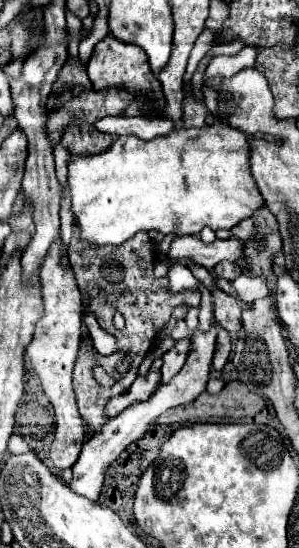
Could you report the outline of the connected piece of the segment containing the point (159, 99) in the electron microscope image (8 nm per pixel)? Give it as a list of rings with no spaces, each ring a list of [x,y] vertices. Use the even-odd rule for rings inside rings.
[[[107,35],[103,41],[99,41],[93,49],[93,55],[87,63],[87,73],[89,79],[93,83],[93,89],[107,89],[107,87],[125,87],[129,91],[133,91],[137,97],[145,95],[147,103],[157,103],[159,107],[165,105],[163,93],[159,89],[159,79],[151,73],[147,55],[141,47],[137,45],[129,45],[129,43],[121,43],[117,41],[113,35]]]

